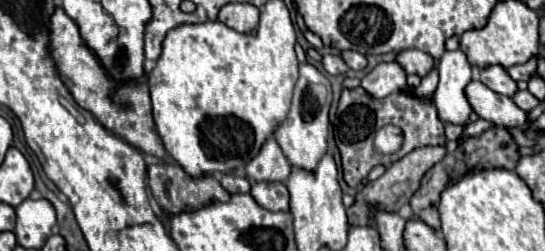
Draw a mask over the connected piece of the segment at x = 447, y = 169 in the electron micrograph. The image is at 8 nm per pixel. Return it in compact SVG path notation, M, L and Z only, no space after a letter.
M490 128L486 132L482 132L480 136L472 136L468 138L464 144L460 144L454 152L446 154L444 160L440 160L436 166L432 166L424 178L422 178L422 184L420 188L416 190L416 194L412 196L410 200L410 206L412 206L412 212L422 220L426 222L428 226L432 226L436 232L440 230L440 216L438 216L438 202L440 202L440 192L462 180L466 174L470 174L472 170L484 170L484 168L506 168L506 170L514 170L516 164L518 164L518 146L516 142L512 140L512 136L508 134L506 128Z

